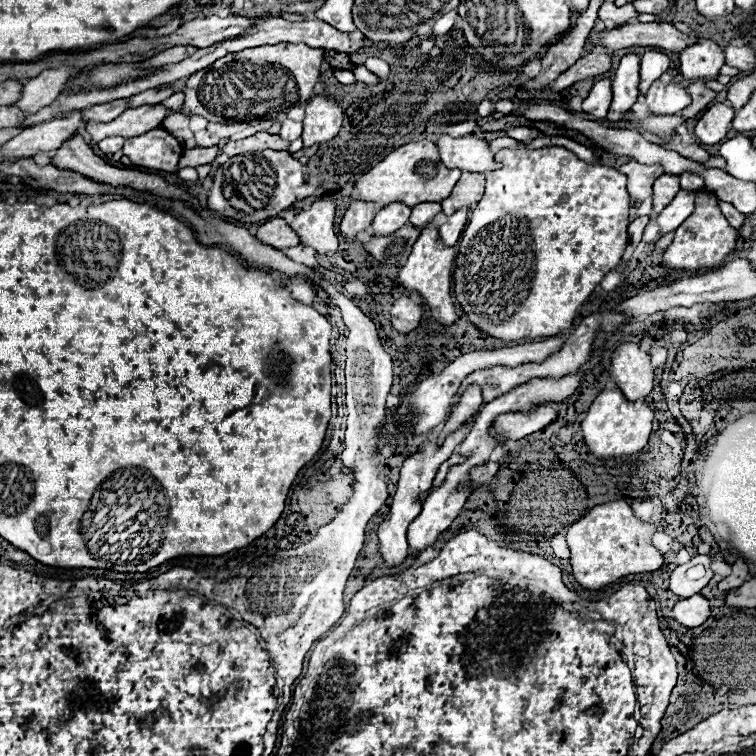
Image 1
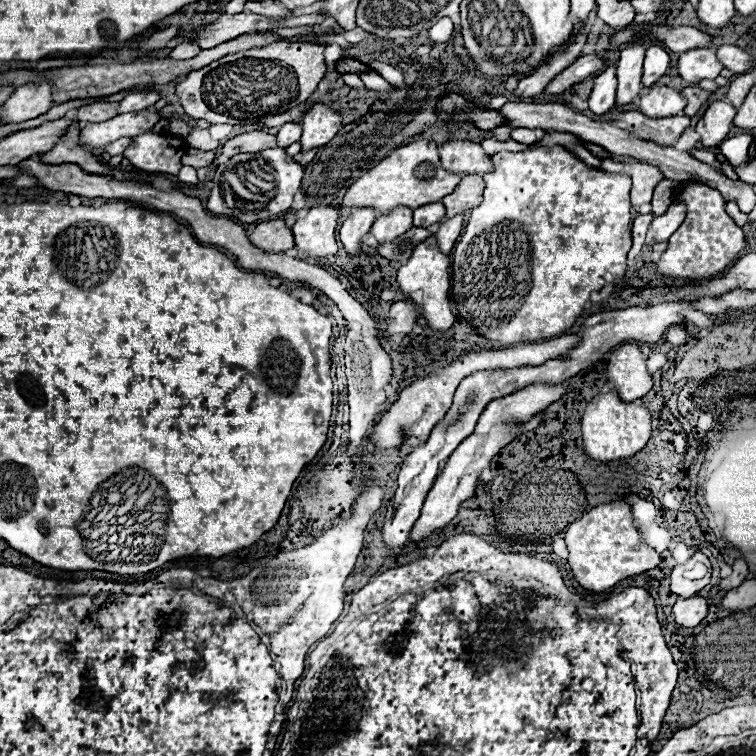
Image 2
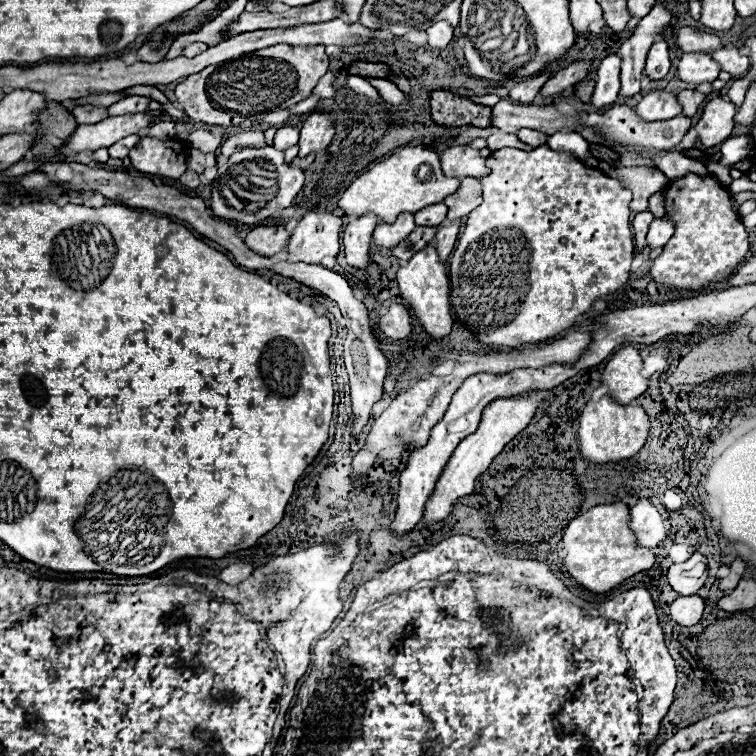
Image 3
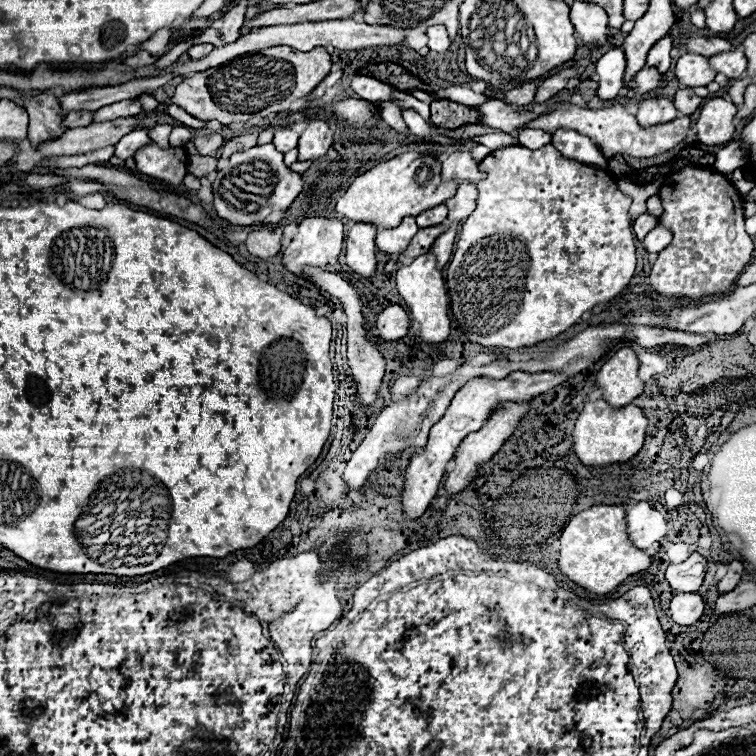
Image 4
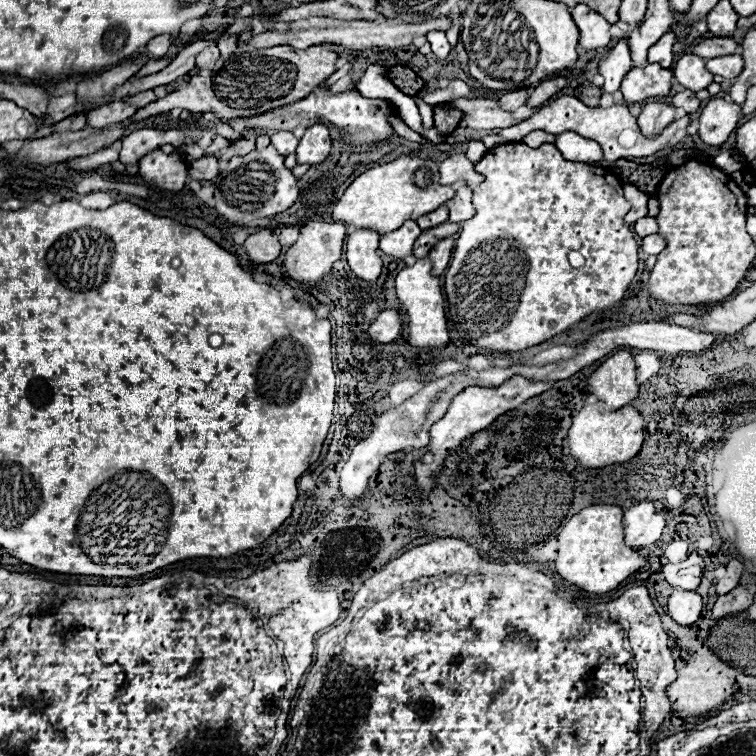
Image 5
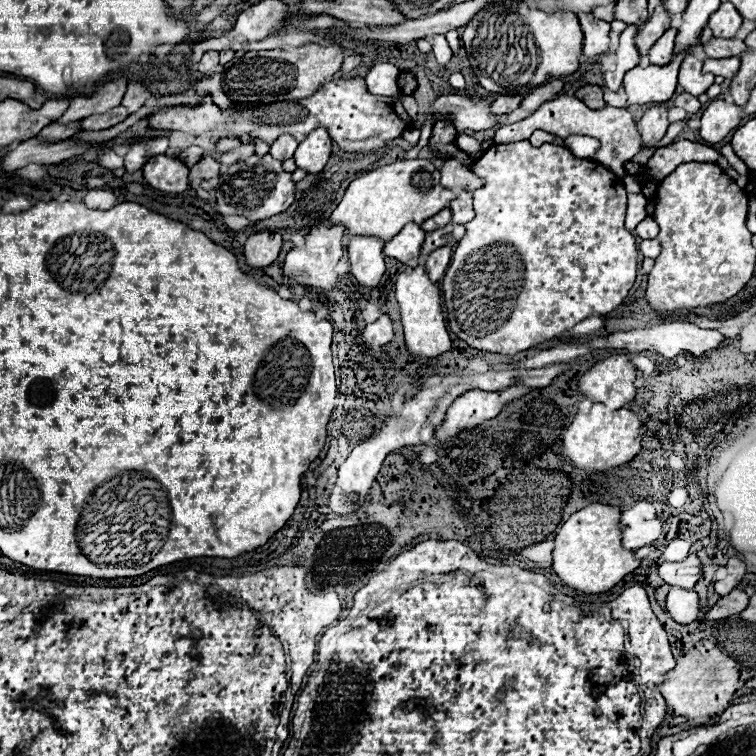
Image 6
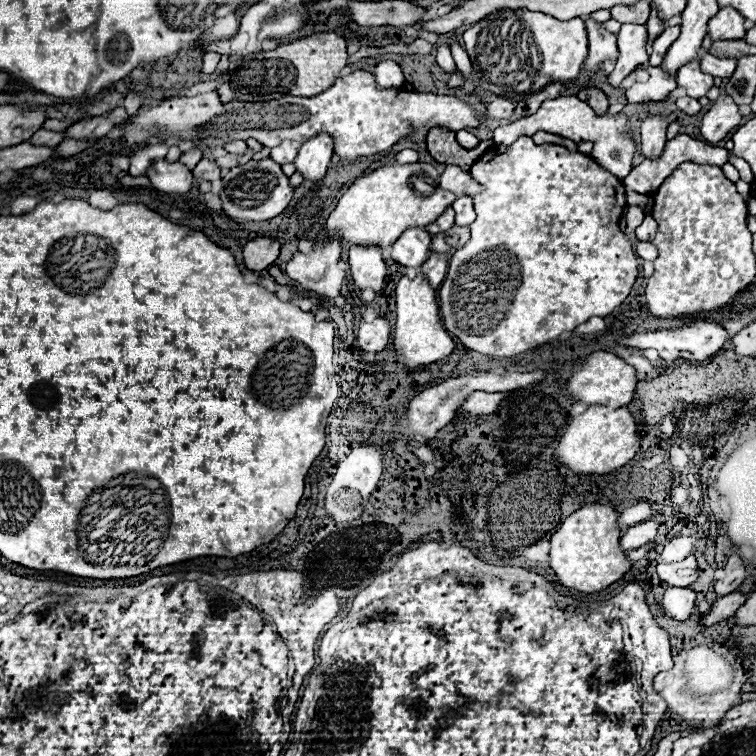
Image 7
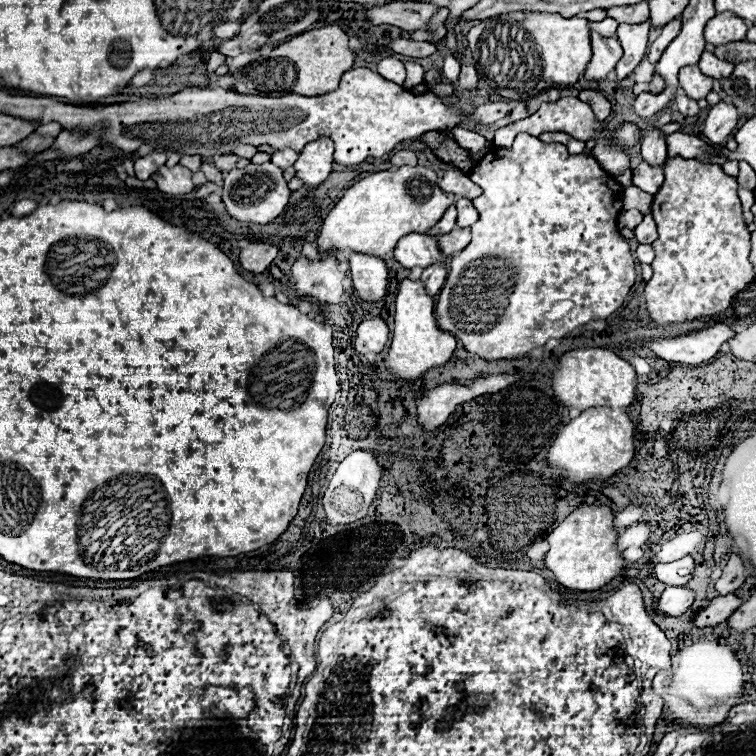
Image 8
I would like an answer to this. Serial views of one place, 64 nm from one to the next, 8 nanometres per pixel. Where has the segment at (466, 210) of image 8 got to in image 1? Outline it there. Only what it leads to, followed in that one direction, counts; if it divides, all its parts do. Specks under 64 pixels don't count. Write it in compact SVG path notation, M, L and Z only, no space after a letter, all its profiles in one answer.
M464 172L460 176L456 188L452 190L452 194L440 202L442 212L452 216L452 212L456 212L464 206L474 206L482 194L484 194L484 174Z

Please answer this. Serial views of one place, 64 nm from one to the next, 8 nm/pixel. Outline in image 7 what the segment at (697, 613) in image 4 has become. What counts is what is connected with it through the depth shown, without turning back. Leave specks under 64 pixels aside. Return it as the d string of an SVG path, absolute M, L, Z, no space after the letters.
M670 586L664 594L664 600L662 600L664 614L672 620L678 620L678 622L688 620L694 612L694 606L696 606L696 592L690 588Z

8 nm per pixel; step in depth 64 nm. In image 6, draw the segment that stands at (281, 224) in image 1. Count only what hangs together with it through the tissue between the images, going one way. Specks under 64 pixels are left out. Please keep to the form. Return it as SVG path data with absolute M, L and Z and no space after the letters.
M258 232L252 234L244 244L246 262L254 268L270 266L282 248L282 238L278 232Z

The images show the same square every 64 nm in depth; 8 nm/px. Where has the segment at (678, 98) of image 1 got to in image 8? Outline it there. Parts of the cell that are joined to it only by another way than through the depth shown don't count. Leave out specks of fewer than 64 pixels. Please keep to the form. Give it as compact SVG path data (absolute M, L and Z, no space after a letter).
M646 128L642 134L642 158L644 162L658 166L666 162L666 134L660 128Z

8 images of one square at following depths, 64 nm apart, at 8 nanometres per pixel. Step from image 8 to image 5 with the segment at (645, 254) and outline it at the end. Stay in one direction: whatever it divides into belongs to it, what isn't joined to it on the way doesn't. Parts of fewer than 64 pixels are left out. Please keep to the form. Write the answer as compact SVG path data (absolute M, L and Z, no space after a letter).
M650 234L642 240L642 250L646 254L660 254L666 248L666 238L662 238L660 234Z

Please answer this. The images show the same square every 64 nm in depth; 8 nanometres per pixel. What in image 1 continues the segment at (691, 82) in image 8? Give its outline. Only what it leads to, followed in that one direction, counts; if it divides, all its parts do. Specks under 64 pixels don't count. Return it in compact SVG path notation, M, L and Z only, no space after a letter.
M700 38L696 44L690 44L680 52L680 72L686 80L716 78L722 64L724 48L708 38Z

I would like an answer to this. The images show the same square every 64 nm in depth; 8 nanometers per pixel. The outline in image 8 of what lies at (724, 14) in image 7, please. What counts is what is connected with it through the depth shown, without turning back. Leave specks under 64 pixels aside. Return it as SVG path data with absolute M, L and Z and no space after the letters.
M720 12L706 24L704 36L706 36L706 42L716 46L716 44L728 44L728 42L744 40L746 30L748 30L748 26L744 24L744 20L740 20L732 12Z

